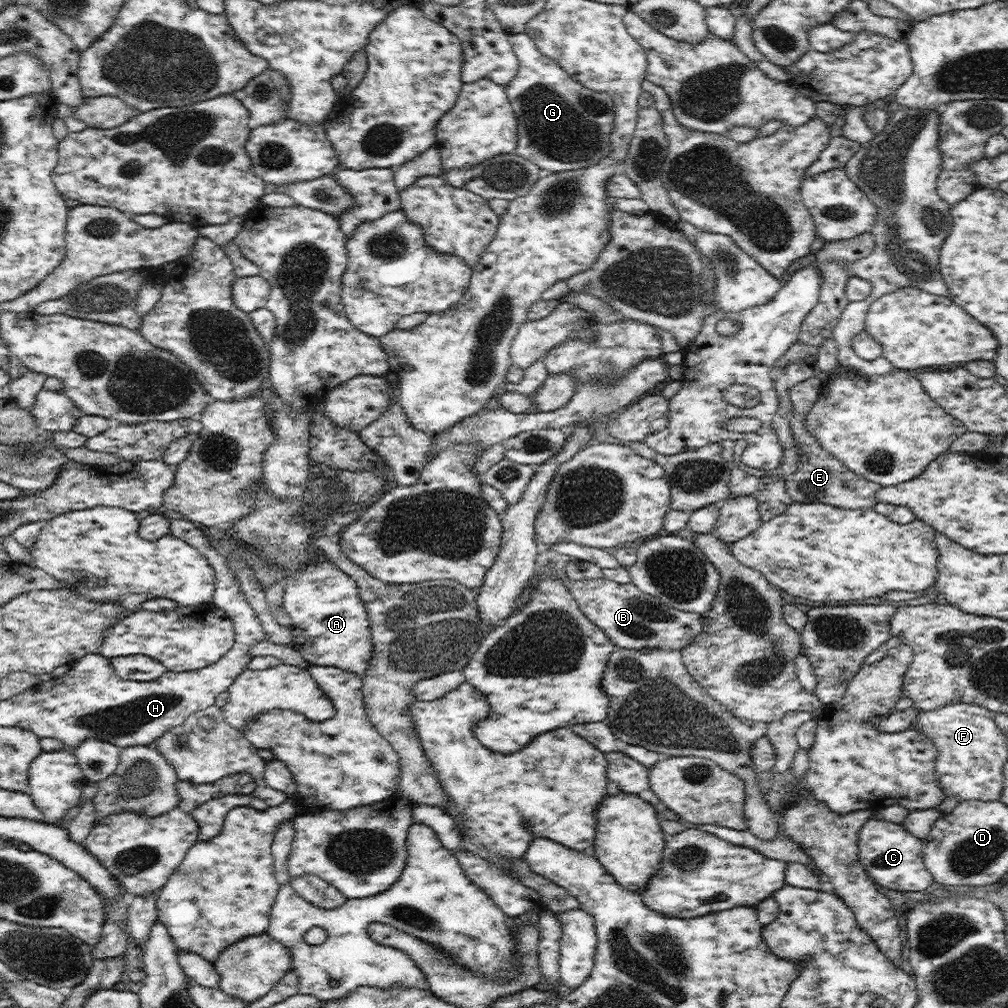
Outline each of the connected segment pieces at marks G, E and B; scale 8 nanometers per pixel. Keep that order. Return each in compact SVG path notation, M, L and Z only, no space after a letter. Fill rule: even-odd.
M525 32L511 34L510 45L519 60L518 72L507 84L507 95L517 118L518 142L514 152L537 164L543 173L586 169L598 164L611 151L610 135L615 113L613 98L605 92L590 90L572 78L558 62L538 51L534 39Z
M816 374L809 380L804 380L790 389L789 395L794 409L794 416L790 420L790 424L797 448L799 448L799 461L796 472L785 481L786 490L793 502L802 504L824 503L848 510L873 507L878 503L875 494L881 486L848 469L842 461L826 452L818 439L804 428L806 413L813 407L814 402L819 397L819 392L820 380Z
M604 575L597 579L580 579L568 584L580 610L606 633L616 648L682 650L703 631L701 614L668 606L659 598L642 592L631 582L618 583L612 577Z

